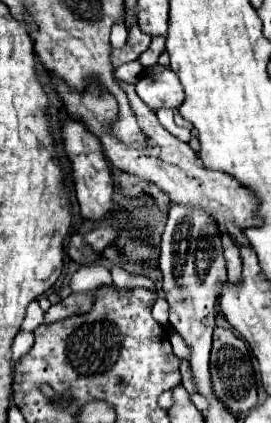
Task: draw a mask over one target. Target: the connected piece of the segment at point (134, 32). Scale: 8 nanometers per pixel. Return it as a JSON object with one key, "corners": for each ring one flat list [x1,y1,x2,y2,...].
{"corners":[[139,25,129,27,129,35,127,35,127,43,125,43,125,47,121,47,121,49,113,49,113,51,111,51,111,63,113,63,113,67,117,69,119,63,137,61,139,55,141,55,143,51,147,51,149,43,151,43,151,35,143,33,143,31,139,29]]}

